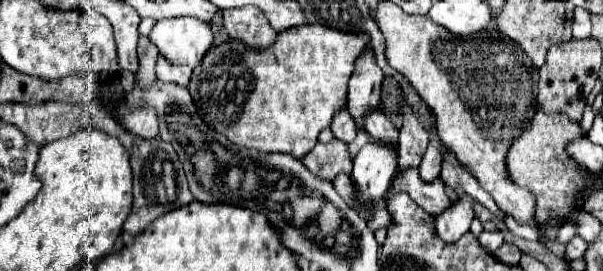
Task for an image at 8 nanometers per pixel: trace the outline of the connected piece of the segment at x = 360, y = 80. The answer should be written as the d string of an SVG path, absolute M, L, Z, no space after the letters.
M367 49L357 59L357 67L349 81L349 99L347 99L347 109L359 131L365 131L363 117L379 107L381 81L383 81L383 71L377 67L373 51Z

